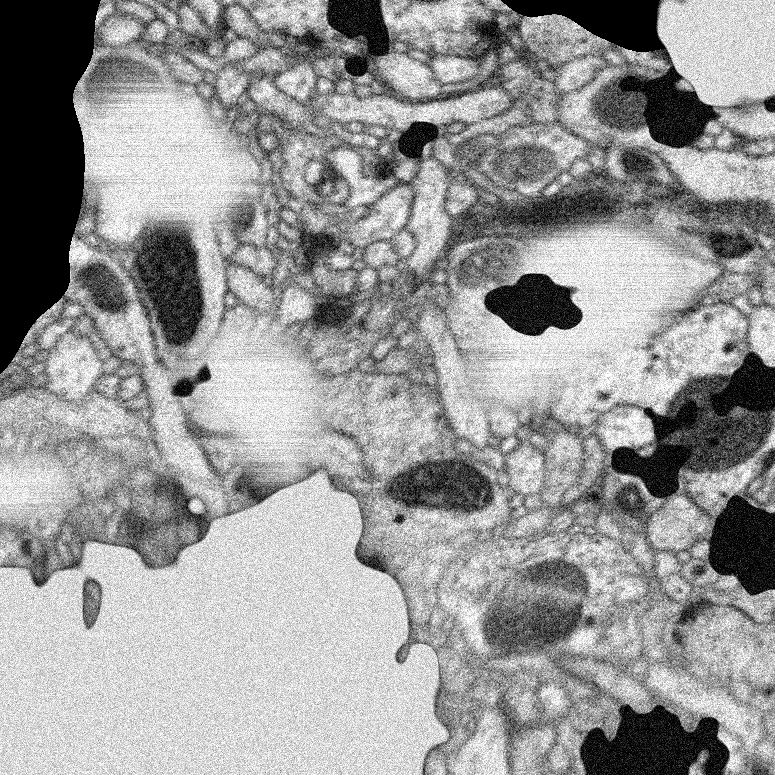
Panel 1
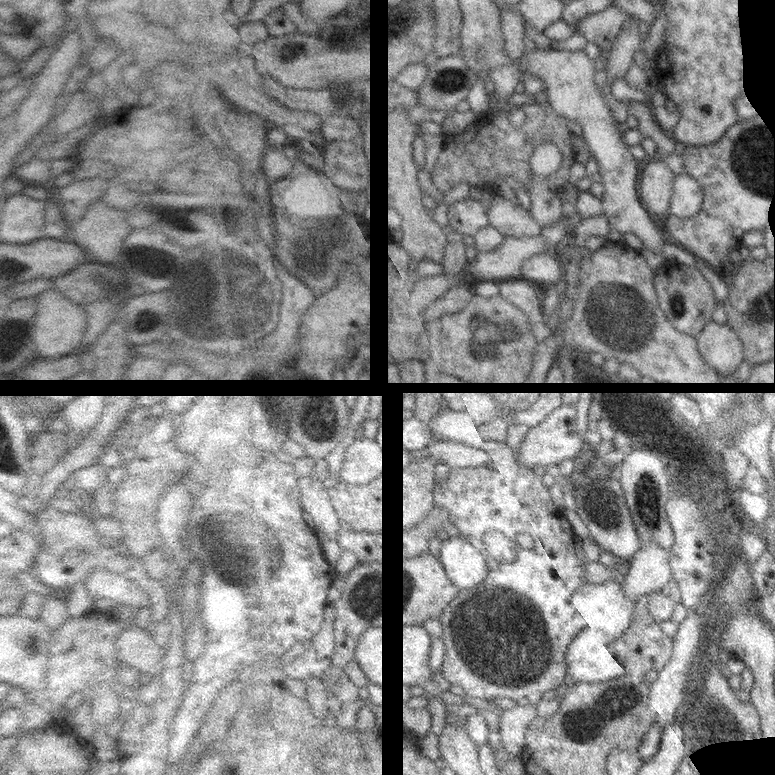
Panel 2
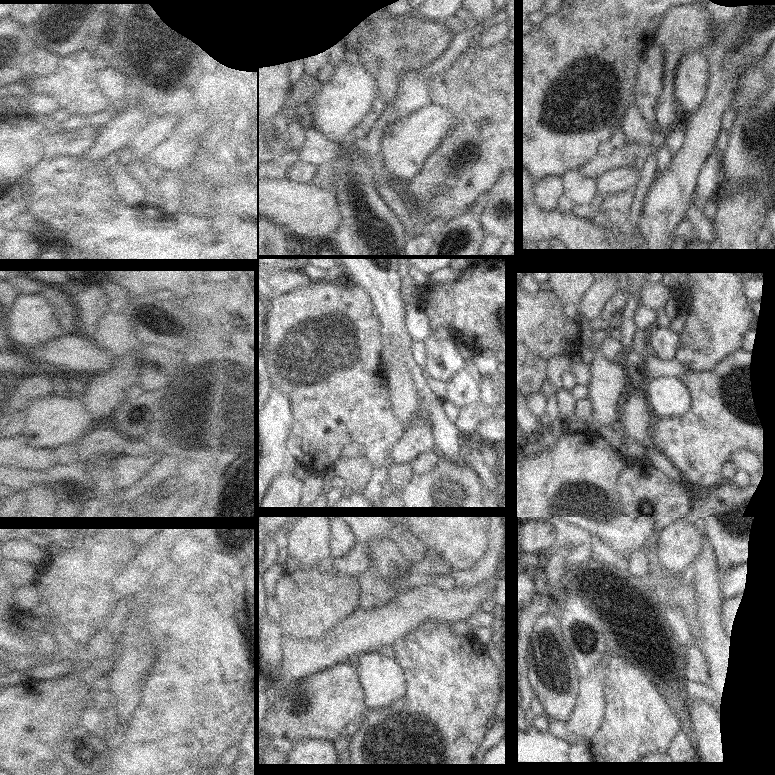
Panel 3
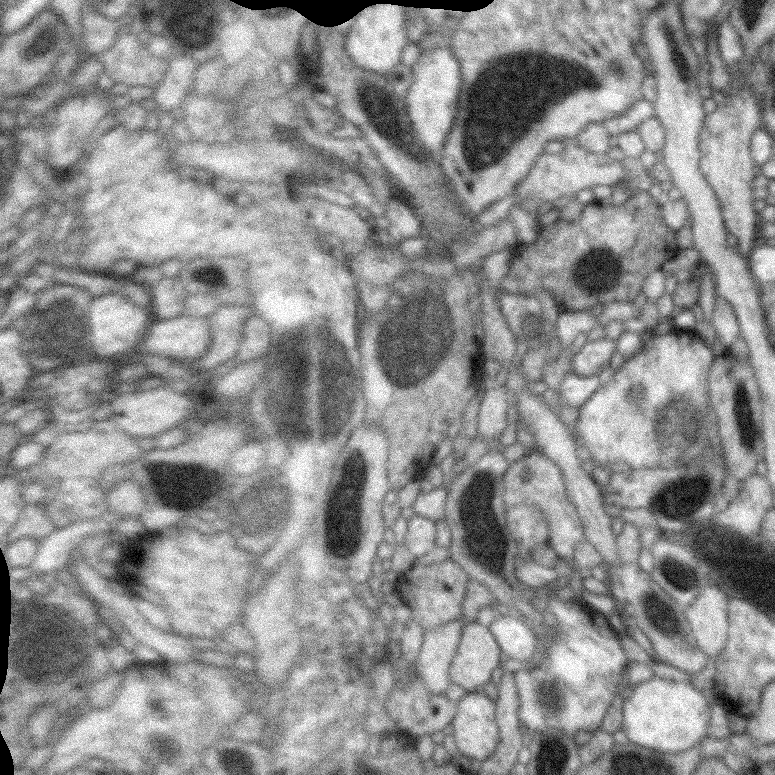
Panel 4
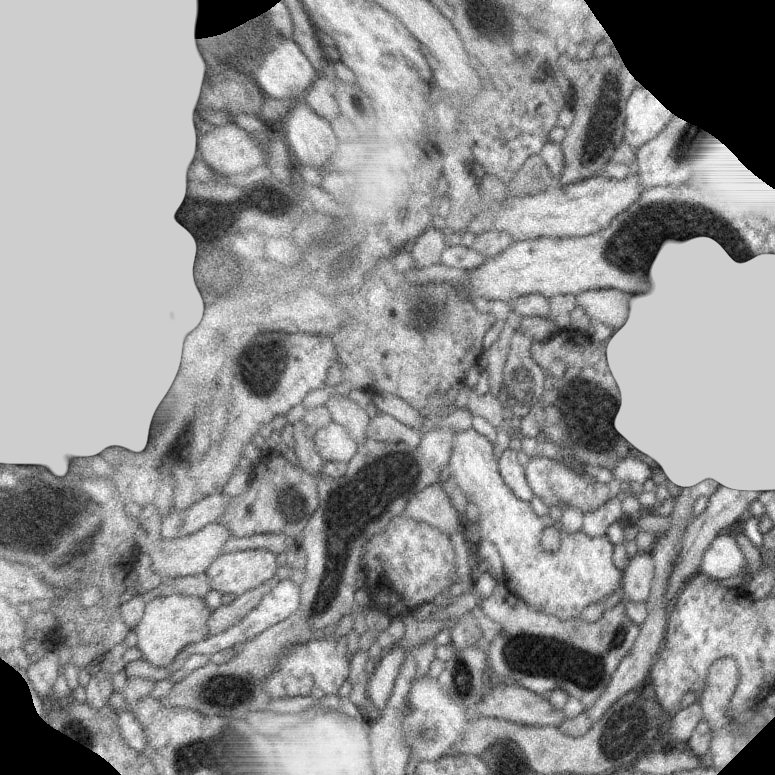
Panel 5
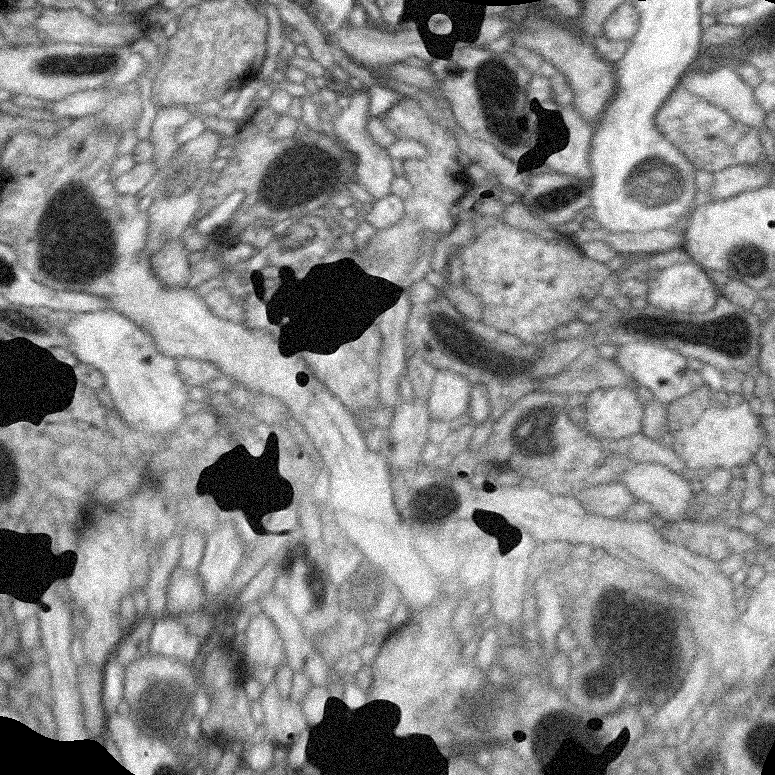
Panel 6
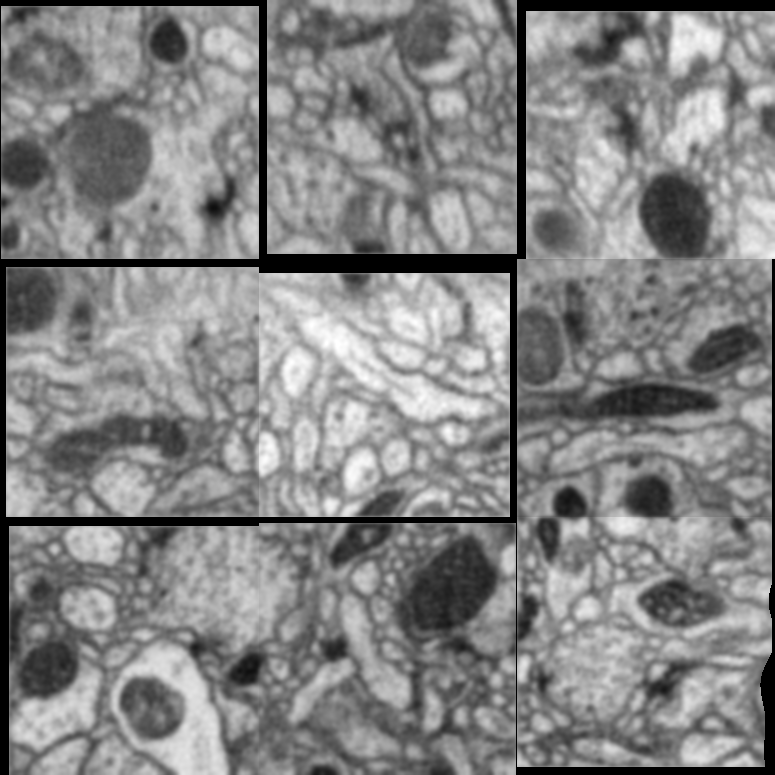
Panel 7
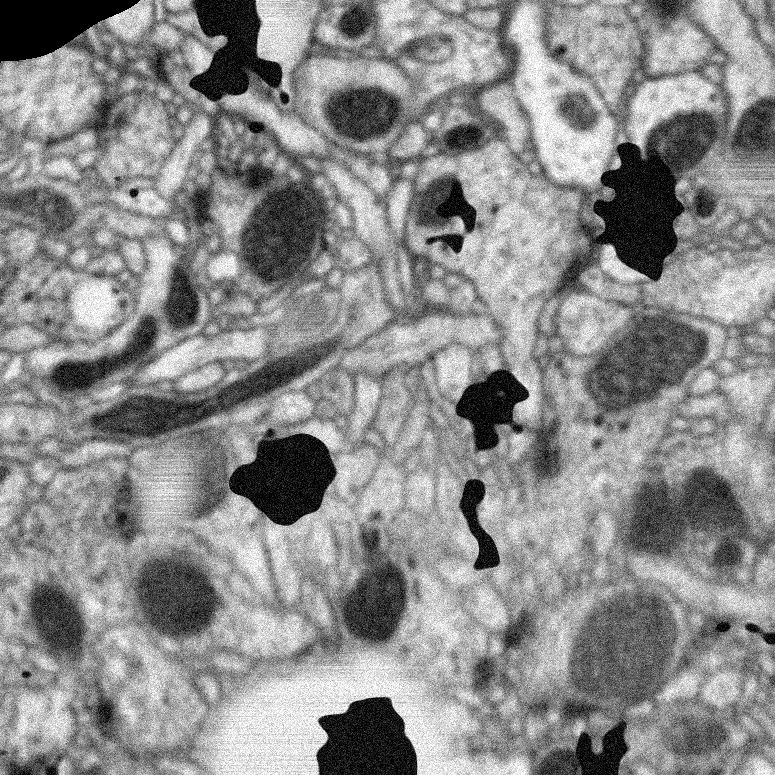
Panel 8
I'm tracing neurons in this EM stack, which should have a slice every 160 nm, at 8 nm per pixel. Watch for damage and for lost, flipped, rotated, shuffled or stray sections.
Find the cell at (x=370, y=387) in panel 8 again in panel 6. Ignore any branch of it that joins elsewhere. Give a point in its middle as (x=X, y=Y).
(x=437, y=180)

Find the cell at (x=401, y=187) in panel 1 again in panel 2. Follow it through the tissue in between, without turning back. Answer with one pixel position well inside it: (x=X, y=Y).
(x=512, y=220)

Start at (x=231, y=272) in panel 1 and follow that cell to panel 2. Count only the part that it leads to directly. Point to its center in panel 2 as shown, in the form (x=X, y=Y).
(x=422, y=237)

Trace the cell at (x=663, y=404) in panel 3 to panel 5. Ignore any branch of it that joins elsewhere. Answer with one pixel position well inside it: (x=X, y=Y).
(x=724, y=560)

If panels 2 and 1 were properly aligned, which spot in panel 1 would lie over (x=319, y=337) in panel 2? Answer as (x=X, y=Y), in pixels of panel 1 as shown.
(x=405, y=452)

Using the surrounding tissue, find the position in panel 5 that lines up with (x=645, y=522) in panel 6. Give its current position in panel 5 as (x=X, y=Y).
(x=142, y=553)

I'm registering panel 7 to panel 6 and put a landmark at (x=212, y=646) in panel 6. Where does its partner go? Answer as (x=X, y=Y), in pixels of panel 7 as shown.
(x=410, y=116)

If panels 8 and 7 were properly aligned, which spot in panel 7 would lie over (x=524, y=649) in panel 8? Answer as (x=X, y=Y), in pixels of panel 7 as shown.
(x=200, y=173)

